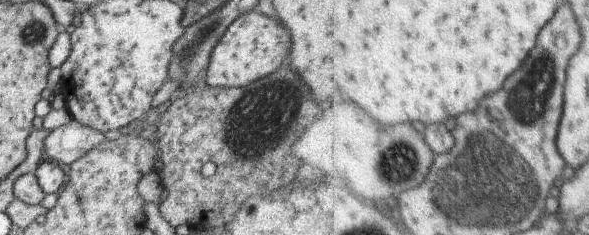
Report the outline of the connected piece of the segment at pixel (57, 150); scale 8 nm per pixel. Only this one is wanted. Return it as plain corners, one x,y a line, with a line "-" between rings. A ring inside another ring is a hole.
76,120
53,128
44,139
43,159
59,165
71,165
76,159
98,146
105,138
100,131
82,126

